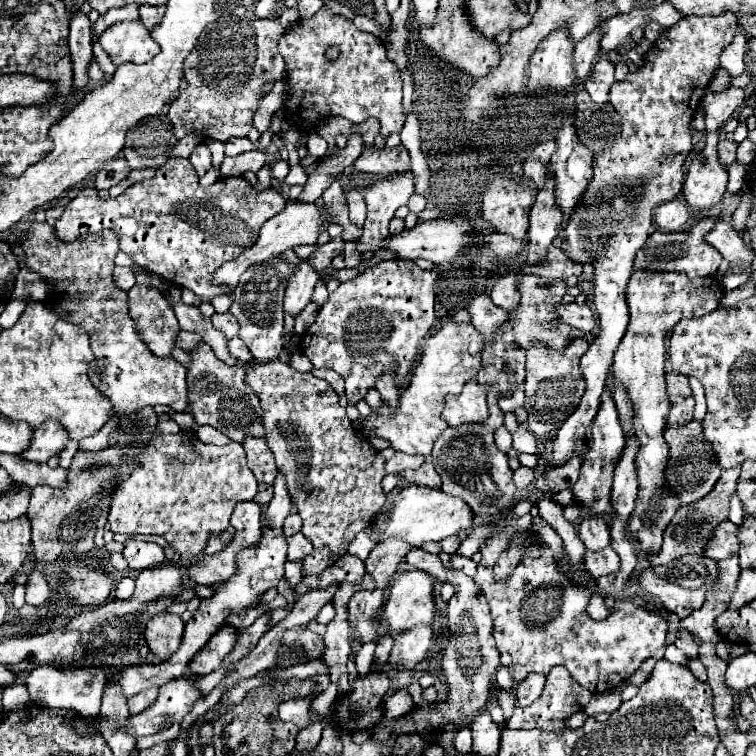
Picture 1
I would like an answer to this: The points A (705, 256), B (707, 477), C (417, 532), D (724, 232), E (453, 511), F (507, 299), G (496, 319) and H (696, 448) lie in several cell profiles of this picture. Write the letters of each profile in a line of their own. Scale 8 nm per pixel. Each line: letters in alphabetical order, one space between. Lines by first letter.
A
B H
C E
D
F
G

